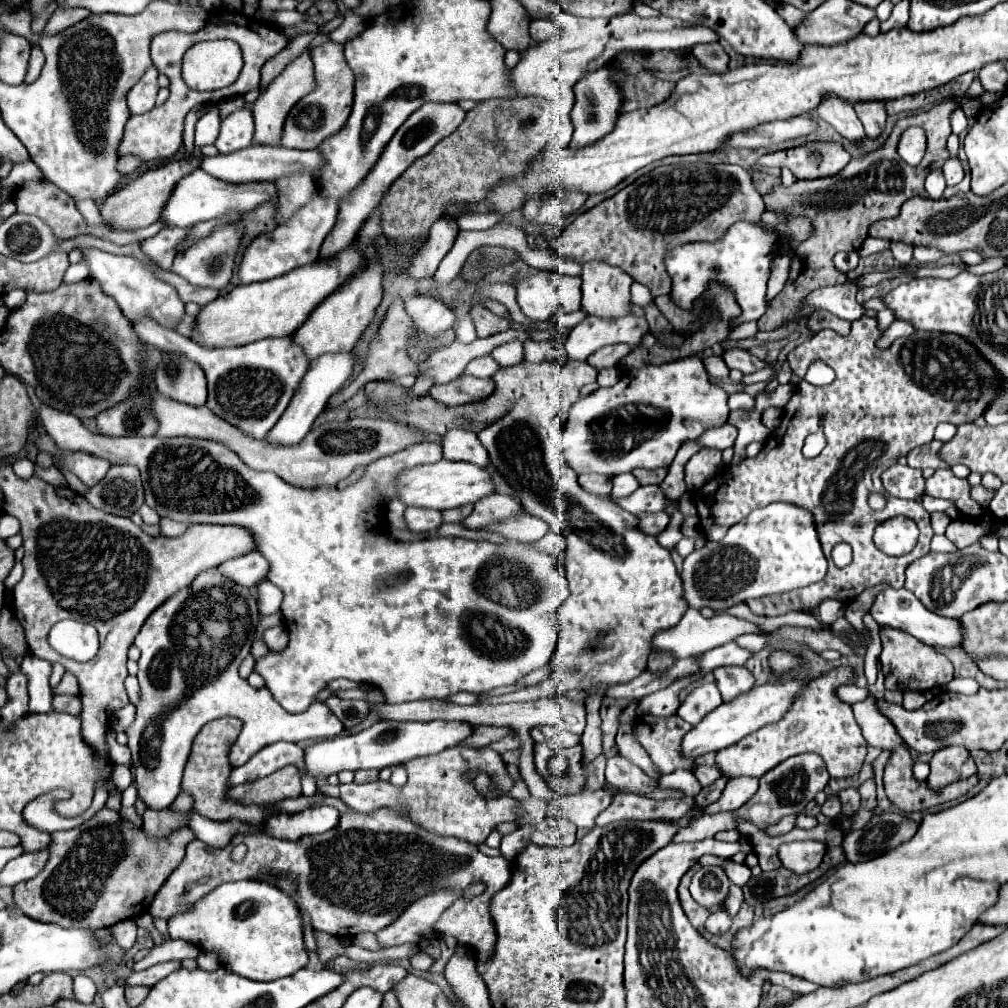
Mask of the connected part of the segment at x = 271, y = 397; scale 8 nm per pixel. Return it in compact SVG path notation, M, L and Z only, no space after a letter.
M153 318L131 320L131 326L143 342L157 346L159 350L165 350L169 354L185 356L191 362L199 364L207 378L209 410L253 438L267 436L267 432L285 412L297 382L309 368L309 360L303 348L293 340L293 336L265 338L239 348L203 348L193 340L177 334L175 330L153 322Z

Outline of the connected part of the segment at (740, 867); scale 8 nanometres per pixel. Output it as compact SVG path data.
M703 856L699 858L701 864L717 864L725 870L725 874L729 876L729 880L737 886L743 886L749 878L751 878L751 870L745 864L735 864L735 862L727 862L723 858L715 858L715 856Z

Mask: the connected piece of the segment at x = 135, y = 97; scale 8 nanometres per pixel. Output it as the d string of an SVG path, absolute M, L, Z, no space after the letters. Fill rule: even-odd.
M151 66L145 76L129 90L127 94L127 104L131 114L145 114L155 106L155 96L157 96L157 68Z

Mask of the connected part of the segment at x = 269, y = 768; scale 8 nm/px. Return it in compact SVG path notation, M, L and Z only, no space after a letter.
M293 742L269 744L263 750L259 750L247 764L233 768L227 784L231 788L239 786L239 784L249 784L249 782L255 782L259 778L265 778L265 776L281 770L287 764L295 764L300 771L303 770L305 768L304 751Z

